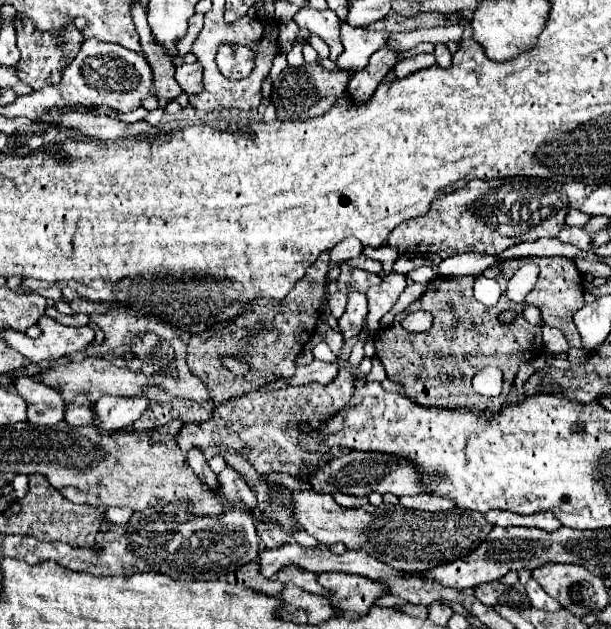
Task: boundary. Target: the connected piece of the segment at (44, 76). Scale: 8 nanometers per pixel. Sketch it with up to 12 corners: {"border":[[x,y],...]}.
{"border":[[30,21],[16,23],[22,53],[16,73],[32,89],[58,85],[84,41],[68,25],[65,50],[38,35]]}

